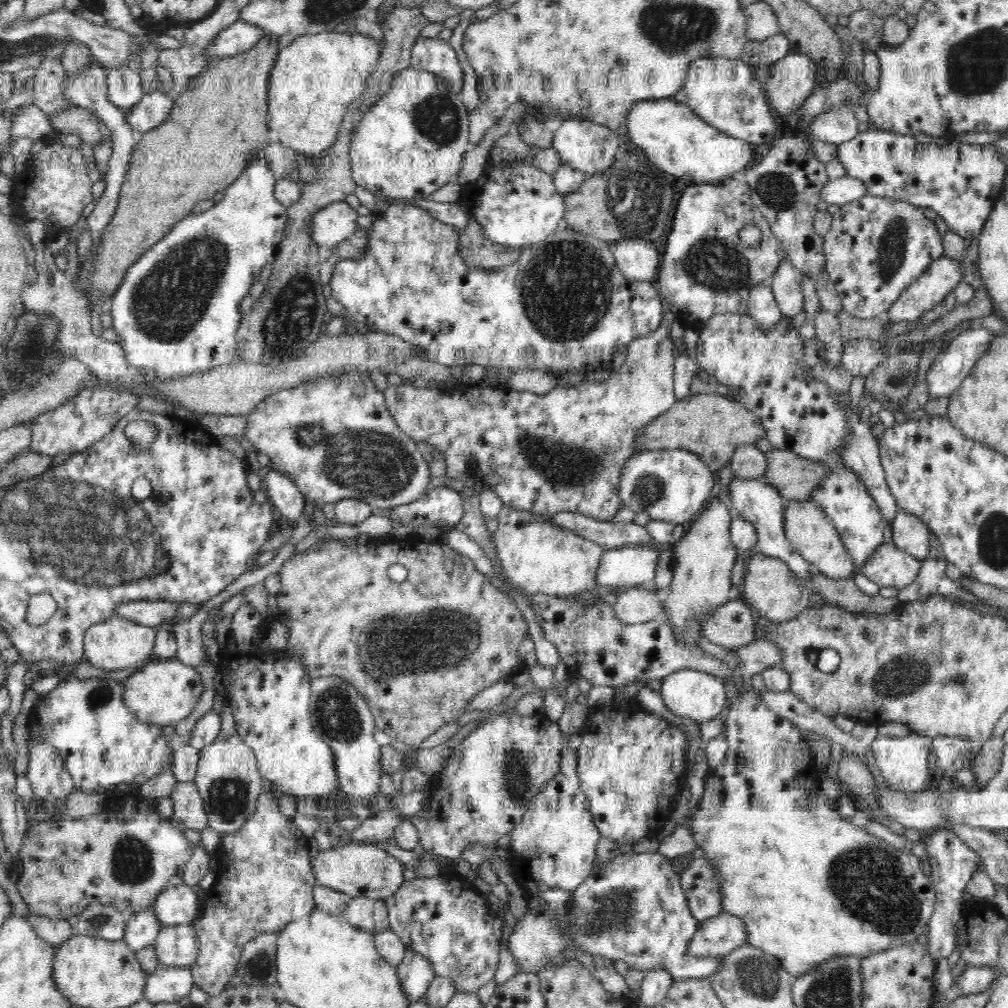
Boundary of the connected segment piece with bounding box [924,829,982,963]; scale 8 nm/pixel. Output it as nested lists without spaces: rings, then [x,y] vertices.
[[[938,829],[926,834],[925,847],[931,864],[930,882],[936,890],[935,912],[929,920],[927,932],[927,951],[936,963],[948,958],[956,948],[957,924],[960,916],[963,915],[965,902],[963,900],[964,889],[971,879],[972,873],[982,864],[980,855],[968,847],[964,840],[961,840],[950,829]]]

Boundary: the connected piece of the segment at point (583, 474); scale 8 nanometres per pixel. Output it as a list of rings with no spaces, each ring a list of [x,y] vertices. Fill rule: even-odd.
[[[668,309],[665,314],[658,331],[648,334],[648,336],[633,340],[629,344],[626,362],[624,365],[614,369],[607,381],[598,383],[588,378],[573,387],[564,387],[560,384],[556,385],[548,394],[540,394],[534,392],[518,392],[517,390],[505,388],[503,386],[490,386],[488,388],[478,388],[477,386],[469,386],[466,392],[454,392],[454,394],[444,394],[436,387],[418,387],[416,384],[407,382],[398,386],[387,386],[383,390],[385,403],[390,414],[394,417],[397,426],[411,439],[417,441],[423,447],[435,446],[445,457],[447,464],[447,477],[456,478],[460,474],[470,474],[474,478],[482,478],[488,483],[505,505],[512,506],[516,509],[531,512],[538,515],[555,515],[561,512],[573,512],[583,514],[599,521],[610,521],[614,515],[623,506],[623,500],[619,497],[619,482],[622,467],[628,459],[634,455],[640,454],[641,446],[637,444],[637,439],[642,434],[642,428],[648,428],[652,422],[663,415],[677,401],[674,394],[674,372],[675,360],[678,356],[680,346],[672,340],[670,336],[670,328],[675,321],[675,315]]]

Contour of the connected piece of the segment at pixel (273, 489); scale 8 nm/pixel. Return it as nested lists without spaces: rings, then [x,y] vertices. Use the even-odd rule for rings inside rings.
[[[268,468],[262,472],[262,485],[268,501],[278,508],[283,518],[294,522],[295,525],[302,516],[307,502],[294,481],[285,474]]]

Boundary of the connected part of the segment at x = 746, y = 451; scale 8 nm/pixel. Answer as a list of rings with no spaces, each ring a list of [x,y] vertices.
[[[743,444],[736,447],[731,458],[732,476],[742,480],[763,478],[766,470],[765,453],[753,444]]]

